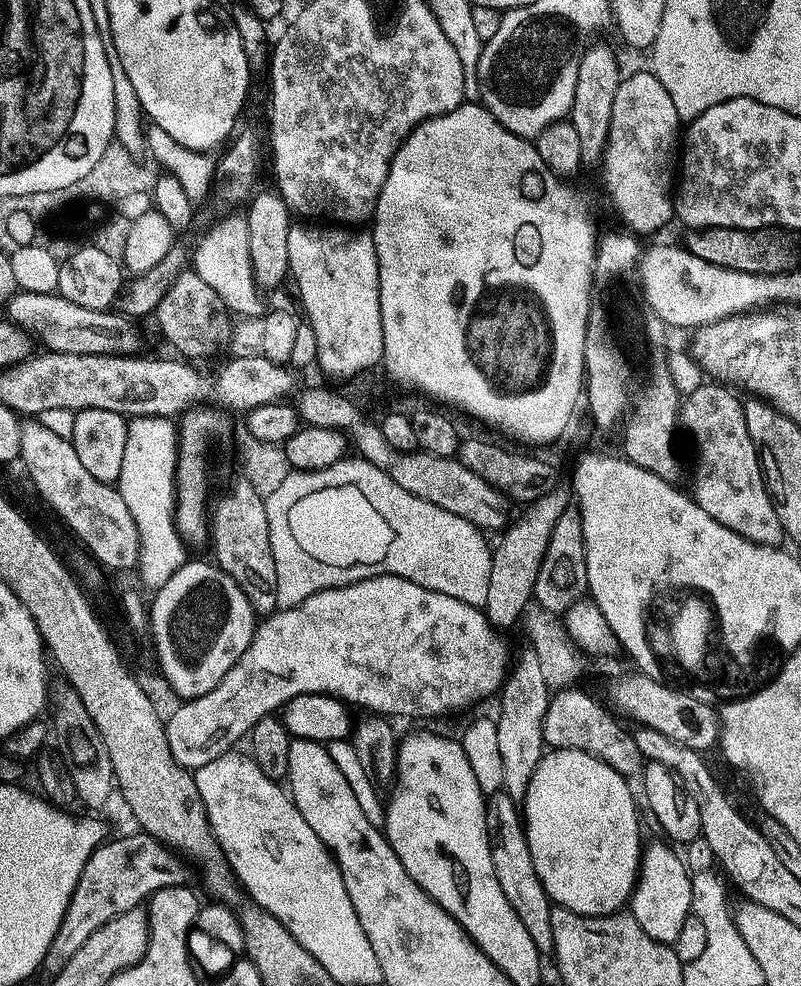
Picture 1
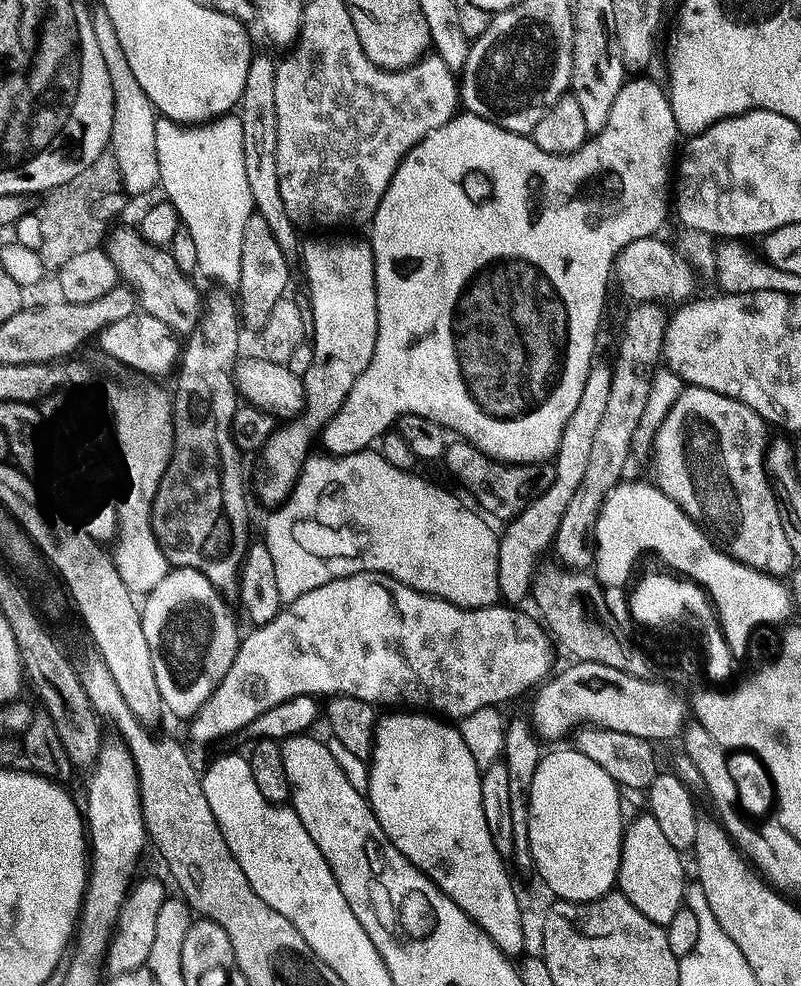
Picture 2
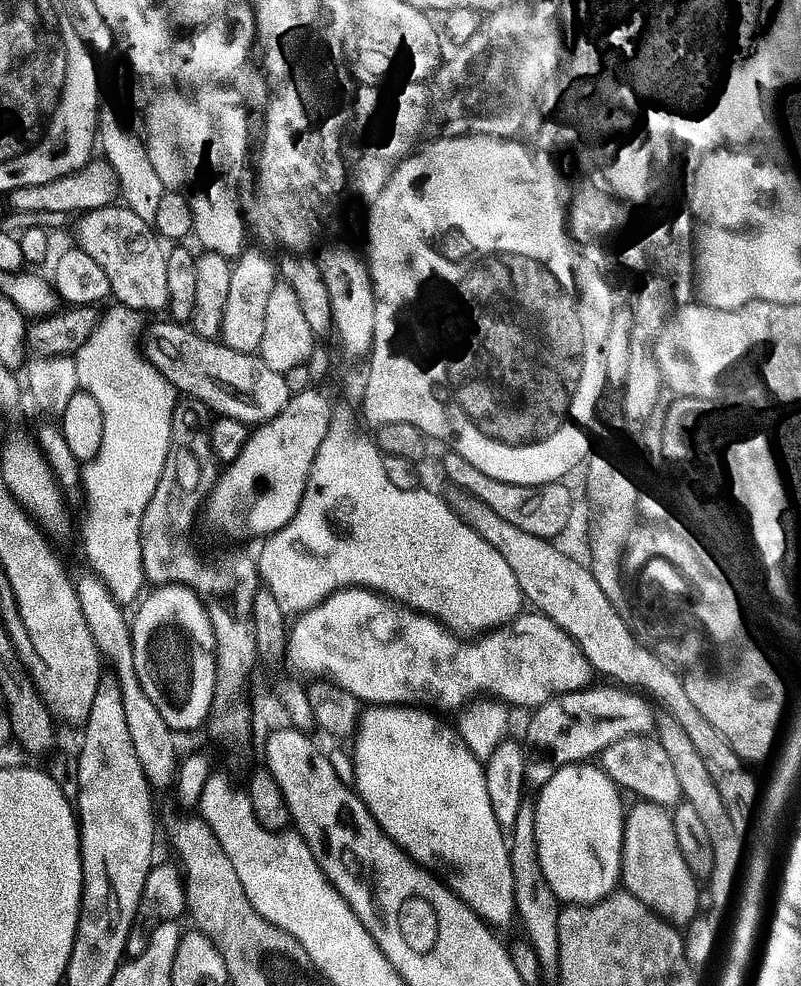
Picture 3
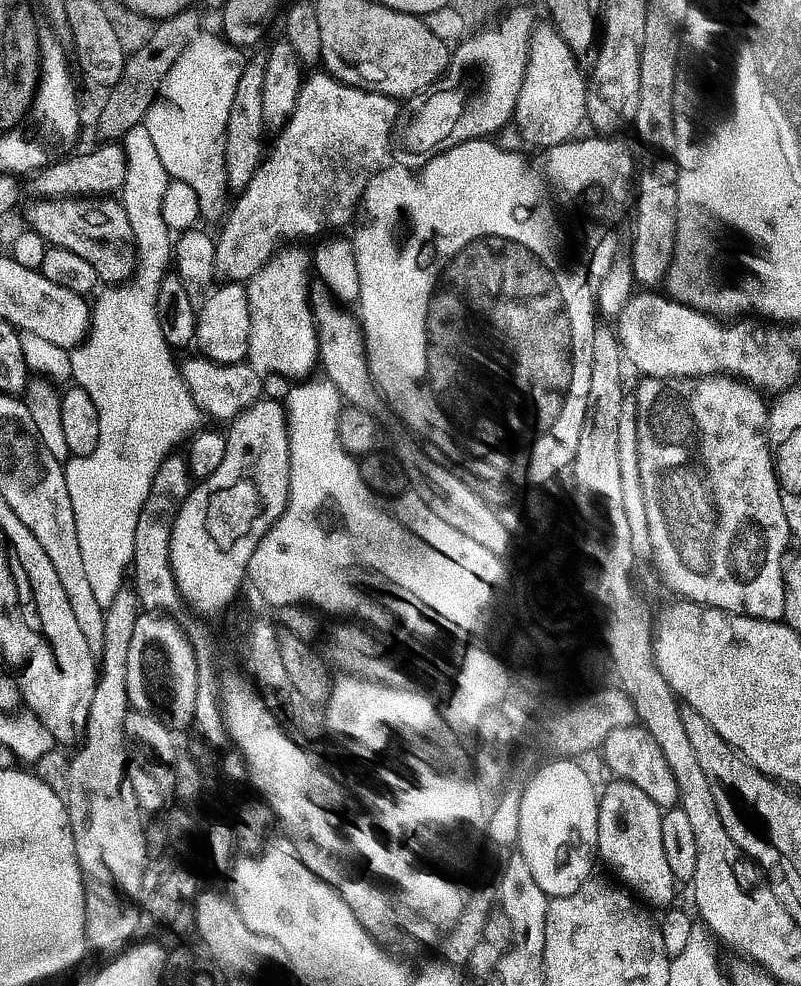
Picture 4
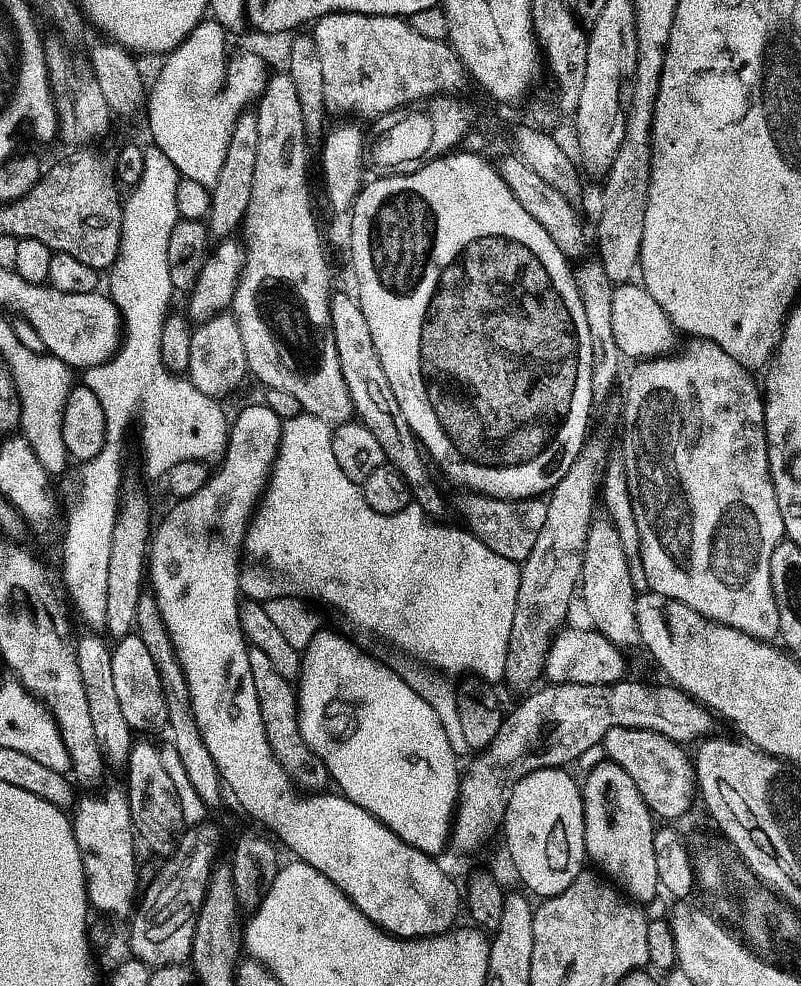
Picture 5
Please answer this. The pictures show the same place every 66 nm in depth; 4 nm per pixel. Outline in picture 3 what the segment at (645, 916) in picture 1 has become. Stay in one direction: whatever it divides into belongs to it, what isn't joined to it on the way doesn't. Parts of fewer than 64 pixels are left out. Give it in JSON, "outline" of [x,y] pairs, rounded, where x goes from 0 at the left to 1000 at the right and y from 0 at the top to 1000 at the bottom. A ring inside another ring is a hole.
{"outline":[[[794,813],[779,832],[779,897],[778,900],[792,911],[797,911],[820,927],[839,925],[849,917],[849,909],[856,890],[856,880],[861,876],[854,873],[855,865],[846,859],[840,841],[834,841],[825,816],[819,813]]]}

